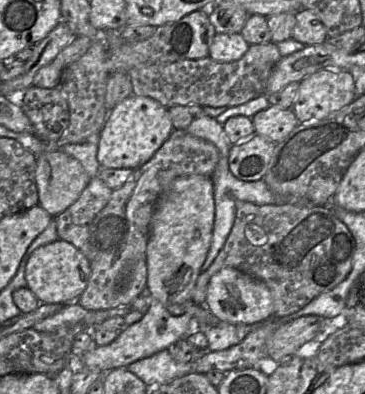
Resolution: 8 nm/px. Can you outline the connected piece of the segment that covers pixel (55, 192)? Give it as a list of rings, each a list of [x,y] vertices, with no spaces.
[[[60,149],[43,152],[37,157],[38,205],[53,218],[78,199],[90,180],[81,163]]]

